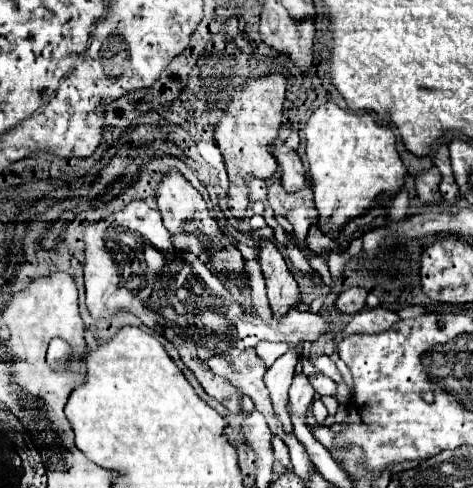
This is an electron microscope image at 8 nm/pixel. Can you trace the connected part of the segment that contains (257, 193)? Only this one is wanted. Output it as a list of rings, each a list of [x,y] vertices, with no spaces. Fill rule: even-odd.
[[[251,178],[247,184],[249,184],[249,190],[253,192],[251,194],[251,198],[253,198],[251,202],[263,202],[263,204],[267,204],[267,186],[265,186],[265,182]]]

